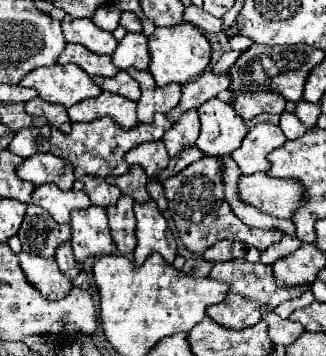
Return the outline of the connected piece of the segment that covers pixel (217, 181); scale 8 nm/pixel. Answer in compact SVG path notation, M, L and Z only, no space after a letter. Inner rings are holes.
M203 156L199 162L193 162L191 166L183 168L179 174L163 180L165 198L169 202L169 214L175 222L181 242L193 254L203 254L211 244L215 244L217 240L223 240L223 238L241 240L245 244L259 248L261 252L267 250L271 244L279 242L285 234L277 228L251 230L233 214L233 210L223 194L225 182L221 180L221 168L225 168L225 164L221 164L221 156L219 158Z

